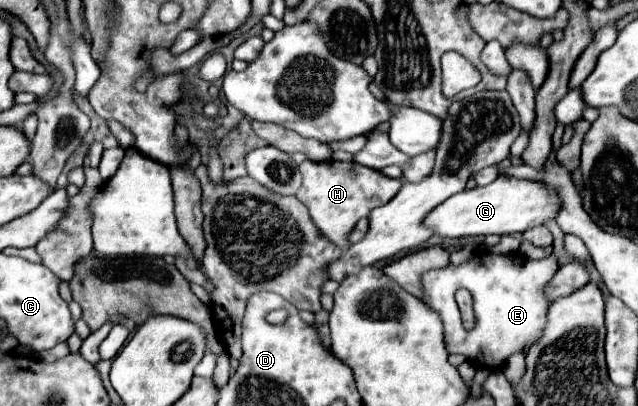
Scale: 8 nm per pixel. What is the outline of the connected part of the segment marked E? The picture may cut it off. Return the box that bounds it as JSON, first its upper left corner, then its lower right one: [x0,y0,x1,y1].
[423,251,559,371]

